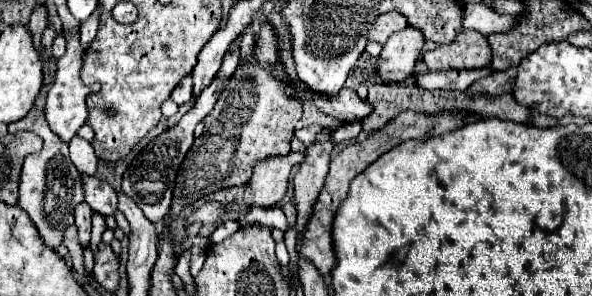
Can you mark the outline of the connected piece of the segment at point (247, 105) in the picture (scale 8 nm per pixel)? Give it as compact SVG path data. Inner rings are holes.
M263 19L261 31L255 39L255 55L235 69L213 111L203 119L205 133L195 139L179 169L171 215L179 215L185 205L195 203L199 197L225 187L245 185L257 161L287 155L291 151L289 143L293 139L295 123L301 119L303 111L297 95L291 95L293 87L289 89L285 85L291 85L291 81L279 59L277 35L273 25Z

